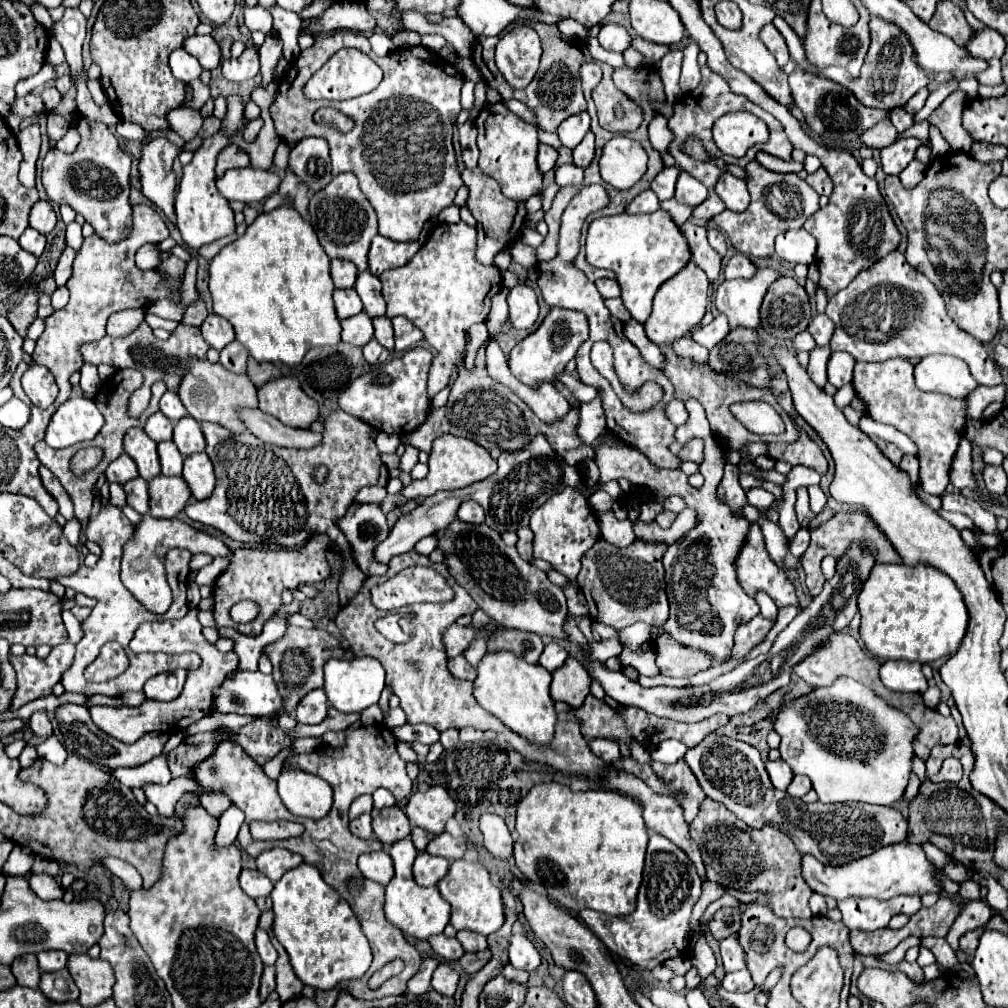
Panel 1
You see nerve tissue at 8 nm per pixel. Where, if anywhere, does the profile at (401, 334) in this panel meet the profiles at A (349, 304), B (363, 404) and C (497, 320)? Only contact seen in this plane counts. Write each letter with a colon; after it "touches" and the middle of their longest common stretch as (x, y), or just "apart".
A: apart
B: touches (408, 350)
C: apart

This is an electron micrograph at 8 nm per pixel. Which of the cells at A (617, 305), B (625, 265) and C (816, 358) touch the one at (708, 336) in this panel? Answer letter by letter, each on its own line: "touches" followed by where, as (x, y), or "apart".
A: apart
B: apart
C: apart

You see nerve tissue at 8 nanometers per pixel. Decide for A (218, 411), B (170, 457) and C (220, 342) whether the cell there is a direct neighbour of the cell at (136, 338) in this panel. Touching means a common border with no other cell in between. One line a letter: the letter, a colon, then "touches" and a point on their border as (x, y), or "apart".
A: touches (185, 366)
B: apart
C: touches (204, 337)

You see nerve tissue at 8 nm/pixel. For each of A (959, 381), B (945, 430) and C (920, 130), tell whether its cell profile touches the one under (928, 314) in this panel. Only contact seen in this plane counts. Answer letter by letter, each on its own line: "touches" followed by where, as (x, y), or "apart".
A: touches (956, 357)
B: touches (886, 359)
C: apart

